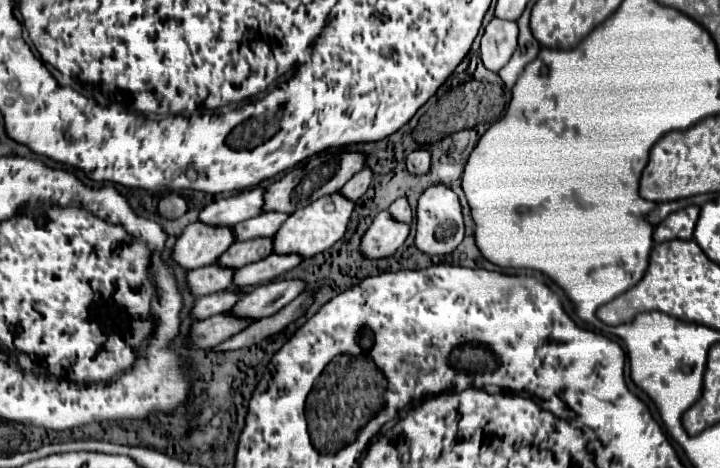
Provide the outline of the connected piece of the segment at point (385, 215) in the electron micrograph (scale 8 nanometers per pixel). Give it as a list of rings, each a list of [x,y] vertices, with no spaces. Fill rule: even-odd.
[[[388,210],[378,212],[370,230],[362,238],[362,254],[368,258],[384,258],[396,252],[396,248],[408,238],[410,224],[398,222]]]

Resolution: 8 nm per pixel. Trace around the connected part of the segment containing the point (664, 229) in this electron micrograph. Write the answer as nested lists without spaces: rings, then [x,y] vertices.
[[[688,206],[684,210],[678,210],[670,214],[666,220],[662,220],[656,230],[654,230],[654,240],[656,242],[666,242],[666,240],[690,240],[696,220],[700,216],[698,206]]]

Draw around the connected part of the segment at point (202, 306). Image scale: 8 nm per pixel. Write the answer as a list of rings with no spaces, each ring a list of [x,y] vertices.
[[[216,292],[216,294],[208,294],[208,296],[202,296],[192,314],[202,320],[202,318],[208,318],[208,316],[214,316],[214,314],[220,314],[220,312],[226,312],[230,310],[236,302],[240,300],[240,292]]]

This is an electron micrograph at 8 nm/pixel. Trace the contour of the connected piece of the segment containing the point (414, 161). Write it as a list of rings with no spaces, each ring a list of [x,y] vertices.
[[[418,148],[406,156],[406,166],[408,172],[412,174],[426,174],[430,168],[430,150]]]

